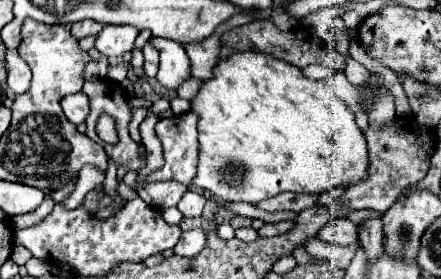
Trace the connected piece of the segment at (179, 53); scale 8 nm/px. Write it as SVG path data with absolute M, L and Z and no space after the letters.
M151 38L153 46L161 54L157 80L167 90L179 90L179 86L191 78L191 60L185 48L167 38Z

